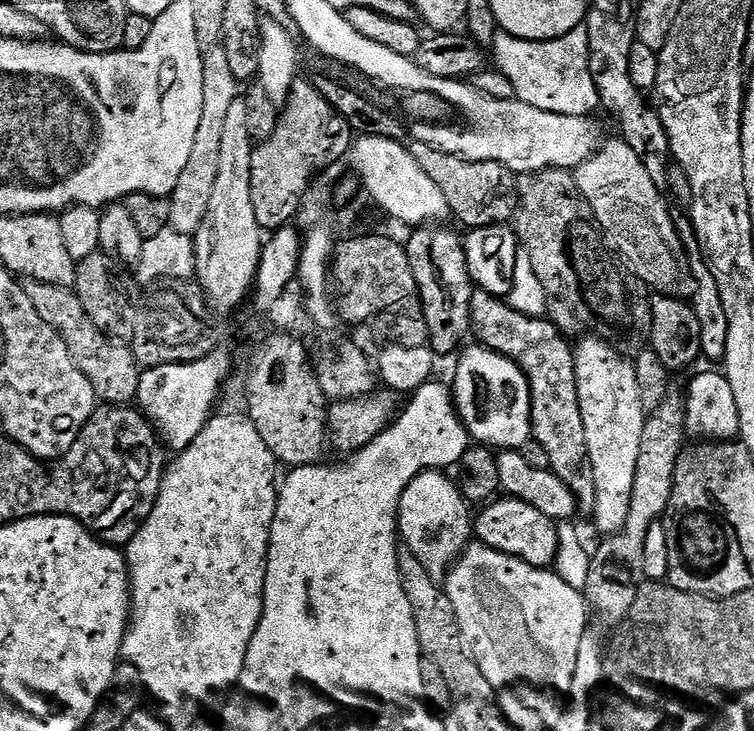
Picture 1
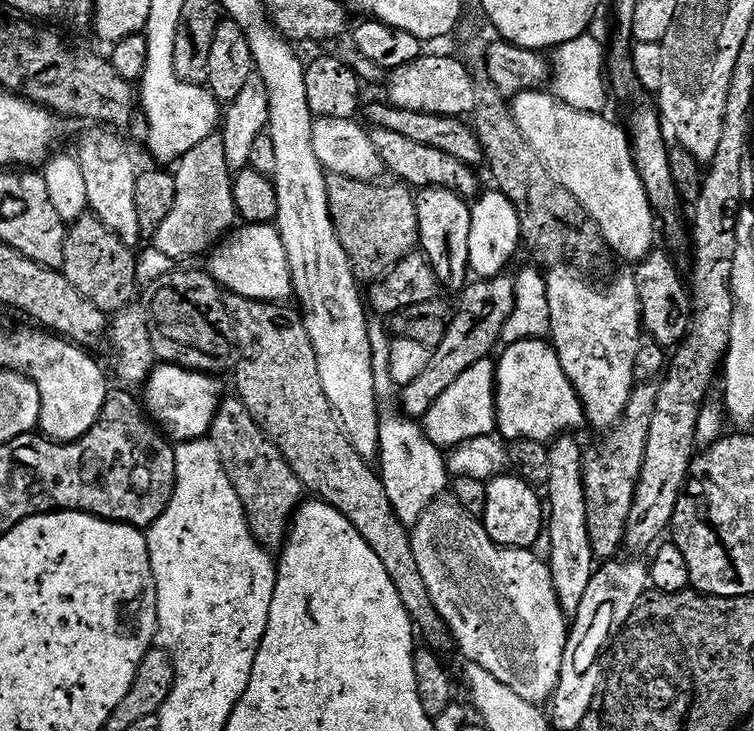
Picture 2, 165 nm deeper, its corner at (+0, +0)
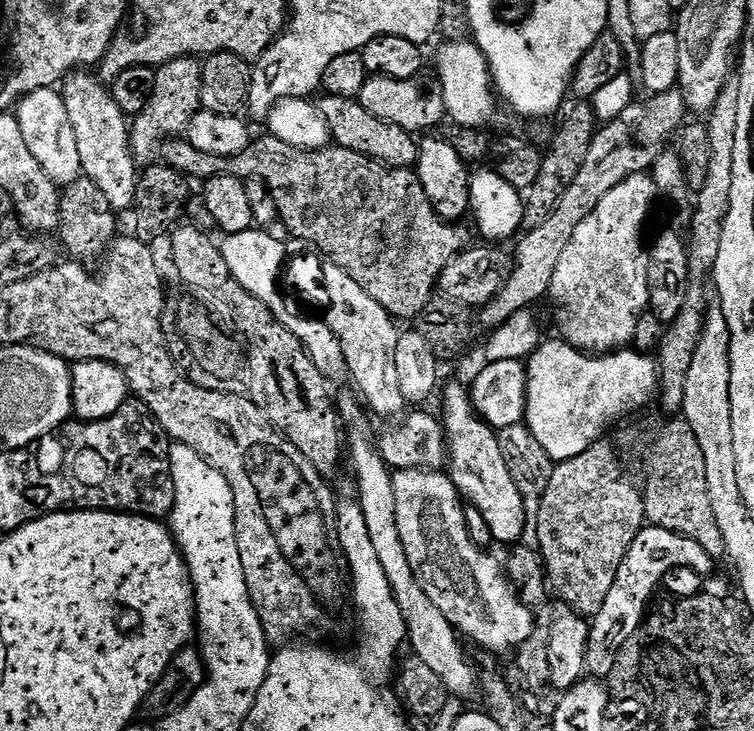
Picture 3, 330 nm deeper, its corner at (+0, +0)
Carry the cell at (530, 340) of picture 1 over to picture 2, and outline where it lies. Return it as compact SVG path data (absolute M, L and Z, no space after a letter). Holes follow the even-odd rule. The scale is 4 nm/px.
M561 434L551 441L550 478L546 485L546 544L548 540L548 556L546 563L552 571L554 590L558 594L558 602L565 616L575 617L582 606L582 598L586 598L586 586L590 586L590 578L597 563L596 556L590 546L590 530L586 522L586 490L584 489L585 449L575 440L575 435Z

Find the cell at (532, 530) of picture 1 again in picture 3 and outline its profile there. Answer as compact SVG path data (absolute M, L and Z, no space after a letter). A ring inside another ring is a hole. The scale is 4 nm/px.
M452 384L445 390L442 423L445 432L448 433L448 459L454 486L460 491L461 497L473 509L480 511L482 517L486 518L486 523L490 526L490 532L497 545L519 545L523 541L520 539L523 538L524 531L527 528L529 531L530 528L530 512L524 509L526 497L518 490L518 486L514 486L514 478L510 478L510 466L506 466L506 458L502 458L502 446L497 429L492 428L485 420L480 418L472 401L472 393L465 385L463 388L460 384Z

